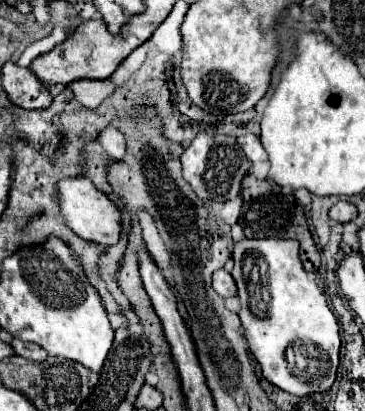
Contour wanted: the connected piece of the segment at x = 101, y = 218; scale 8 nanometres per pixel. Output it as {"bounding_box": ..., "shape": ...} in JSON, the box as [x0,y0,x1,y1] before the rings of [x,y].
{"bounding_box":[58,177,122,245],"shape":[[[76,177],[76,179],[62,179],[58,183],[58,193],[60,193],[60,207],[62,215],[66,217],[68,227],[82,239],[100,243],[100,245],[114,245],[120,239],[120,229],[122,229],[122,215],[120,209],[114,201],[108,199],[106,193],[98,191],[94,183],[86,177]]]}

